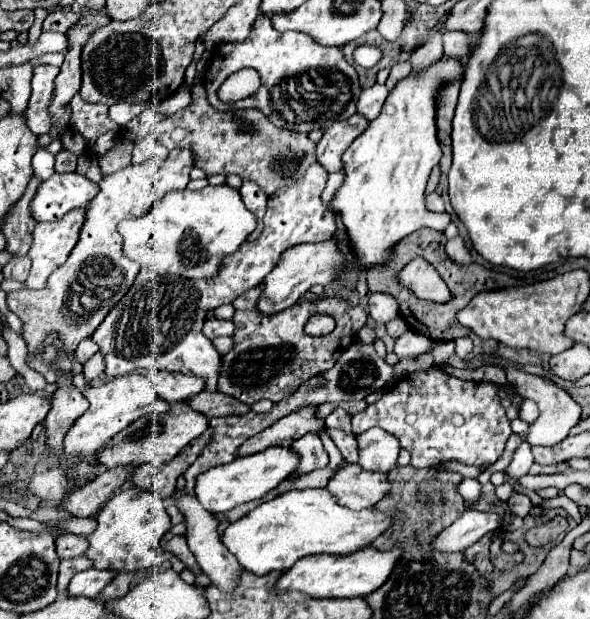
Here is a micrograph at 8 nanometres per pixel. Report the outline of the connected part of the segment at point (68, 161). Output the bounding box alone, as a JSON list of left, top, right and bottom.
[55,149,78,173]

